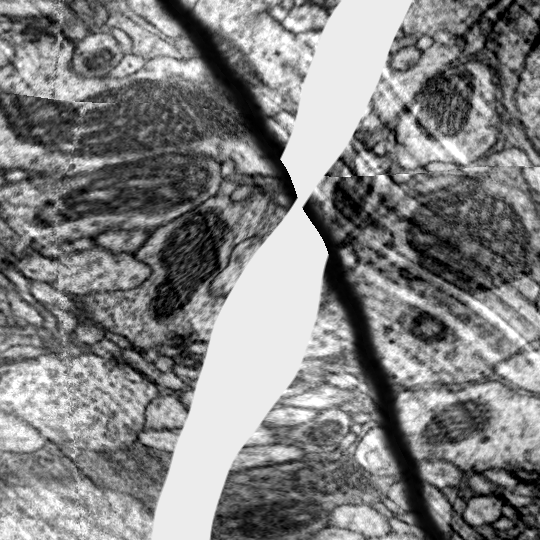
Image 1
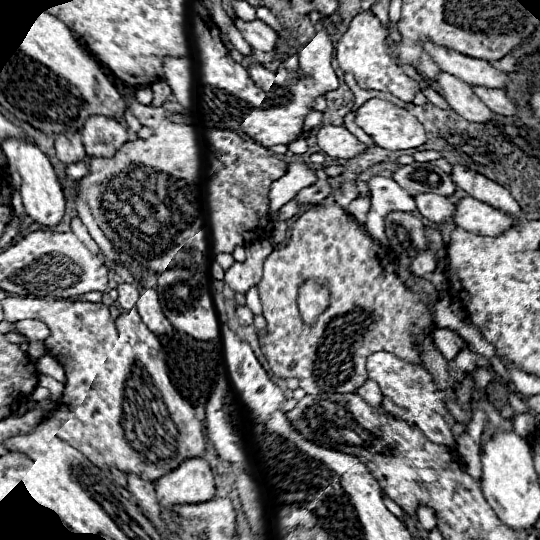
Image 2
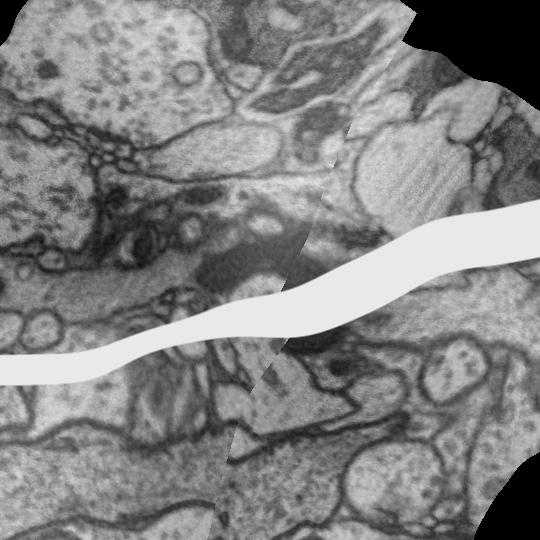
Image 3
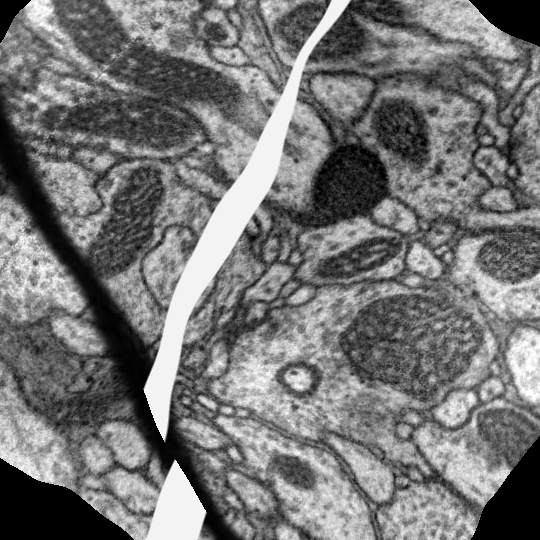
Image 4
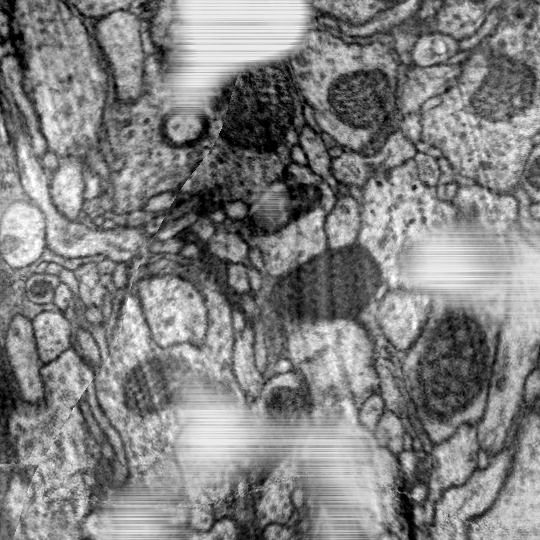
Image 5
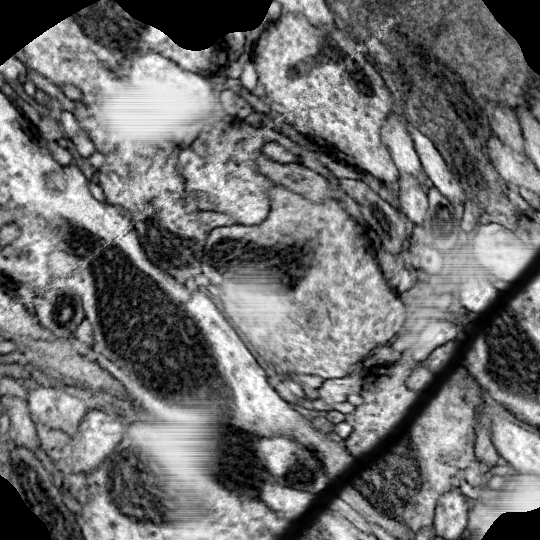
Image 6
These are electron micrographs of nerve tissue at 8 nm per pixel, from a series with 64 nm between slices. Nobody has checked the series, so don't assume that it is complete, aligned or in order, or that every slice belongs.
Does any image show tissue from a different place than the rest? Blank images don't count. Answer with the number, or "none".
3

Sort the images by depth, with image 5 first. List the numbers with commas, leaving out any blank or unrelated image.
5, 4, 1, 2, 6

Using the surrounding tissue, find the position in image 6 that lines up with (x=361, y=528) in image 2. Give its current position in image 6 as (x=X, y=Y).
(x=69, y=219)

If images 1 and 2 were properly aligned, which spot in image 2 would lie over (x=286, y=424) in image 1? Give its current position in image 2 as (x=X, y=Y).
(x=439, y=198)

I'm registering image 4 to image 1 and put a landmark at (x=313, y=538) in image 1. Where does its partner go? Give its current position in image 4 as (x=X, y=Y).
(x=67, y=438)

